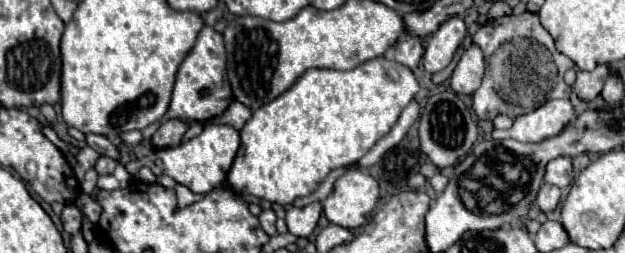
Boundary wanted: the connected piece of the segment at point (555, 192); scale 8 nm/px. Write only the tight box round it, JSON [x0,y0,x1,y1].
[537,183,561,213]

